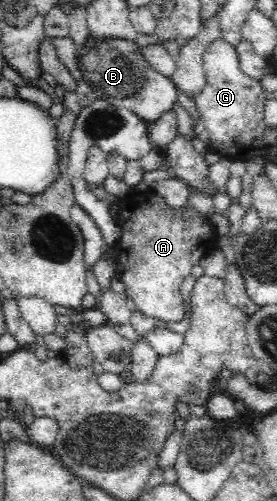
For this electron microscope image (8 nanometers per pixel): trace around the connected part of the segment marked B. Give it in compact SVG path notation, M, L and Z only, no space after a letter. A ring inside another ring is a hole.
M89 34L87 42L77 48L77 66L81 70L82 80L93 90L97 99L127 108L148 124L159 120L159 116L165 112L173 111L178 91L170 78L159 74L140 50L133 41L103 39L97 43Z

